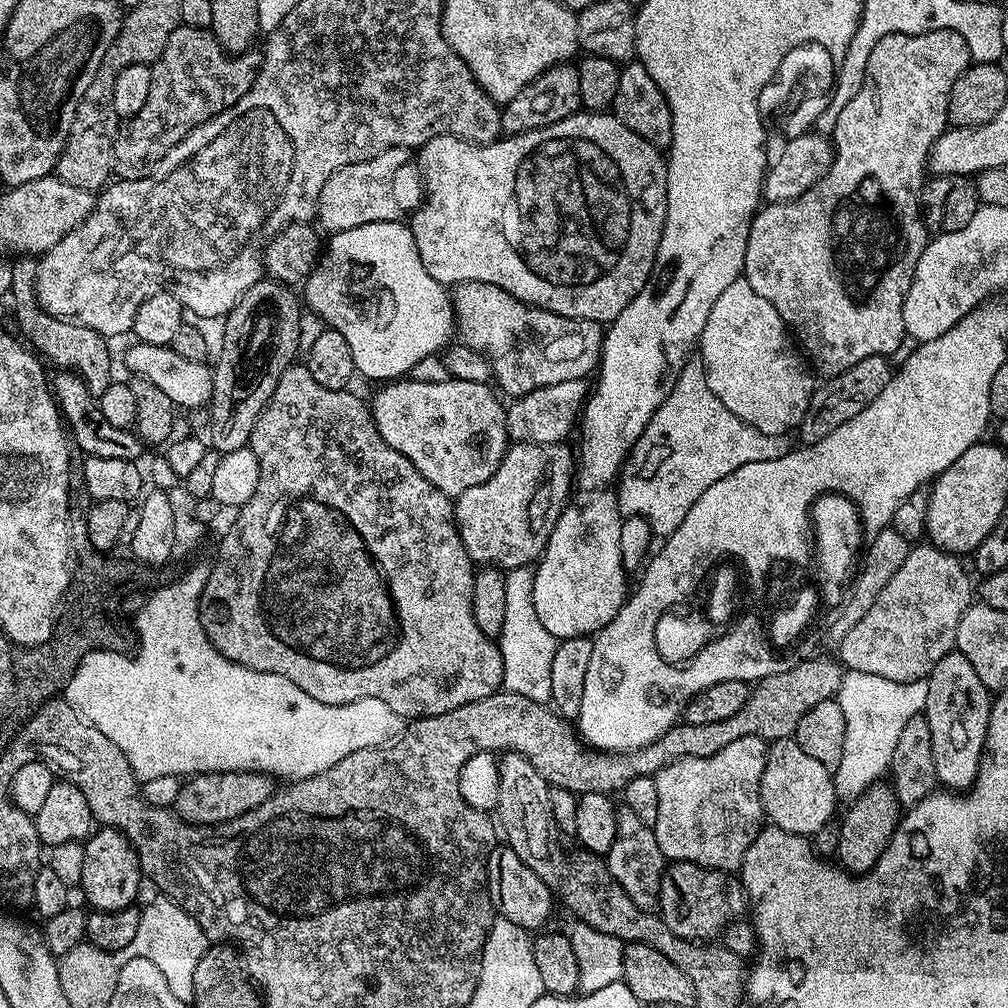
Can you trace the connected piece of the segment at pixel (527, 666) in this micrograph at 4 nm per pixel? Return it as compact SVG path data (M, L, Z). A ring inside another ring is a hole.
M531 567L514 568L506 575L506 622L502 622L502 634L498 637L504 663L503 691L522 694L530 702L548 704L550 694L550 662L554 662L554 650L558 643L555 636L538 622L538 614L532 605L534 575Z

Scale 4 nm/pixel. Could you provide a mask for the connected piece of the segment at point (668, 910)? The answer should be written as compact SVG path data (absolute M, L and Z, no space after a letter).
M677 860L665 867L664 877L660 880L658 912L679 938L712 942L731 920L739 920L745 915L744 886L735 875Z

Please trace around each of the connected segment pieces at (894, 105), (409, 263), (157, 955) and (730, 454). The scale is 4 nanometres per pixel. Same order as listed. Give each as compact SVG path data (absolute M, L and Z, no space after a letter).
M916 30L913 32L913 36L908 32L888 32L881 40L871 41L870 62L866 62L862 86L858 94L854 94L854 98L850 98L850 102L842 106L842 114L838 114L838 118L830 128L830 139L834 149L830 170L815 186L806 190L806 194L785 204L768 204L761 207L752 220L750 238L746 238L743 279L748 280L752 289L761 298L766 298L766 302L770 302L774 310L778 310L785 325L794 333L811 367L817 373L820 371L824 378L838 376L850 370L864 358L869 358L870 355L891 357L892 352L898 350L898 346L904 341L906 335L902 322L902 302L906 298L906 290L910 290L910 282L914 278L918 258L922 258L922 250L930 239L929 230L924 225L924 217L920 210L920 192L924 188L926 179L928 155L936 139L943 134L945 128L949 127L950 90L954 82L958 82L960 75L968 69L970 63L967 44L962 39L962 34L954 34L954 30L934 30L933 32Z
M387 220L386 222L370 222L366 226L354 226L354 230L342 230L341 232L331 233L327 237L326 247L323 249L320 257L320 263L310 274L308 281L302 286L302 296L306 301L307 307L324 320L327 327L338 330L342 338L346 338L346 343L350 345L350 354L354 354L354 366L357 373L368 380L380 380L376 382L395 382L401 378L407 377L414 366L418 365L427 356L434 356L443 353L445 349L453 343L456 327L456 312L452 308L452 297L449 289L443 284L439 284L422 266L422 254L414 242L414 234L407 223L400 220Z
M167 898L156 899L160 900L152 900L148 905L143 905L138 926L143 923L144 928L138 928L138 934L134 934L134 942L124 948L123 959L141 956L154 962L154 966L162 970L162 978L166 978L170 991L177 998L191 1001L194 994L194 966L198 966L206 950L204 931L202 926L198 926L196 919L186 914L186 910L177 907L174 901Z
M692 358L682 370L674 390L670 390L666 402L662 402L662 406L658 406L654 418L650 418L646 430L640 435L638 442L629 452L627 460L624 461L623 469L618 477L616 500L620 503L620 511L624 516L643 516L651 523L652 531L657 537L666 538L674 530L678 530L678 526L682 526L682 518L686 518L686 514L690 514L690 506L694 506L694 502L698 502L698 498L702 498L702 494L706 494L706 490L710 490L710 486L714 486L714 482L726 478L726 474L734 474L734 470L738 470L738 466L746 466L746 462L766 462L764 440L760 440L760 431L752 428L746 422L742 422L734 414L730 414L730 410L726 410L726 406L722 406L722 402L718 402L718 398L712 393L708 385L703 363L699 359Z

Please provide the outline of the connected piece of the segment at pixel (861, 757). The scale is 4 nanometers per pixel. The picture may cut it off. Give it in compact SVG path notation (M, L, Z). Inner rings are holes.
M845 671L840 689L836 691L835 700L842 706L842 715L846 717L846 742L842 746L842 762L832 772L832 781L836 787L837 801L849 799L848 792L859 794L881 779L889 771L894 758L894 746L898 746L898 737L910 718L921 715L926 706L927 679L906 682L890 682L890 678L878 678L878 674L862 674Z

